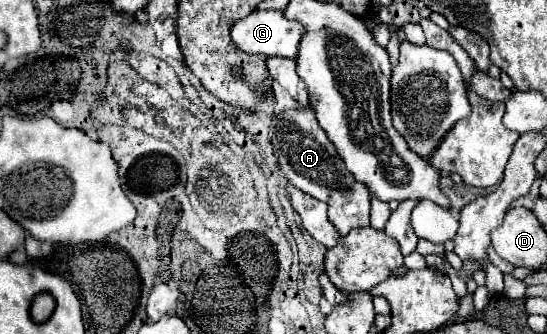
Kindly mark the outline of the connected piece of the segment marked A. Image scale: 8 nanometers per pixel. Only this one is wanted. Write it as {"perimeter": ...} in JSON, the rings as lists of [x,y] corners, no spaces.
{"perimeter":[[[313,109],[289,111],[279,117],[277,133],[273,139],[275,155],[279,159],[279,167],[287,181],[301,189],[303,193],[325,201],[329,205],[329,221],[339,229],[341,235],[347,235],[351,229],[369,227],[369,191],[365,185],[357,183],[353,175],[345,169],[339,159],[333,143],[327,139],[325,131],[319,127]]]}

